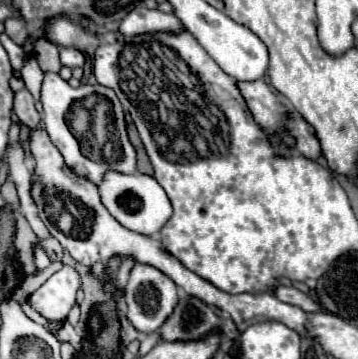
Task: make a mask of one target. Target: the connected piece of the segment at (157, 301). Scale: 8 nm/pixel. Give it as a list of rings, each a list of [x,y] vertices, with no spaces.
[[[140,262],[132,266],[130,280],[126,286],[126,304],[128,304],[128,320],[138,332],[150,334],[158,330],[164,324],[164,320],[172,314],[176,302],[178,302],[178,286],[166,274],[162,274],[154,266],[140,264]]]

